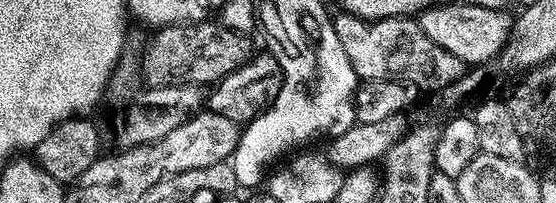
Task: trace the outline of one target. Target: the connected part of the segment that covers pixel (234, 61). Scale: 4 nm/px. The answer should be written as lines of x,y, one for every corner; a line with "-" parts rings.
220,21
211,22
160,28
141,55
142,84
145,87
212,85
227,77
227,73
231,73
236,67
244,65
255,51
249,44
250,40
227,29

